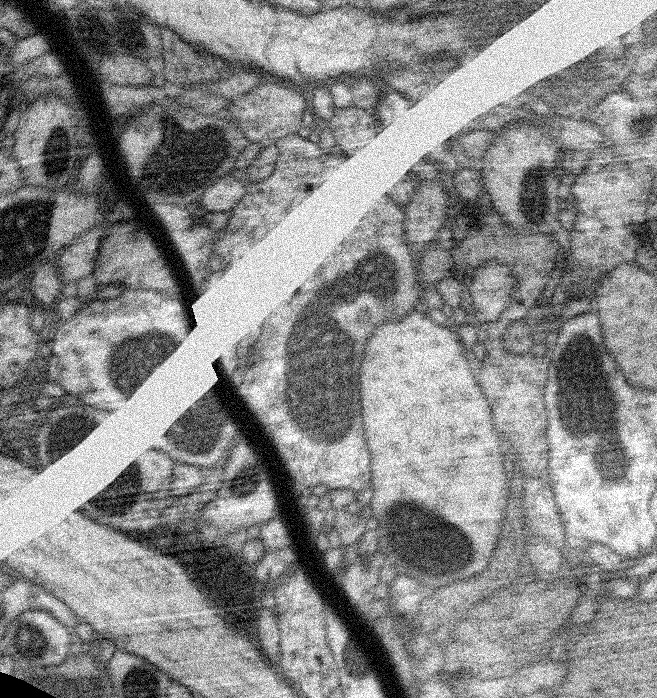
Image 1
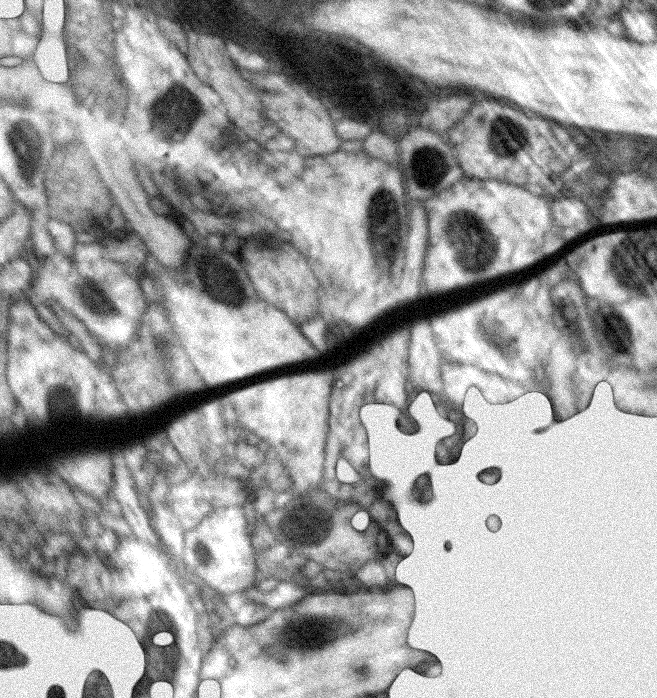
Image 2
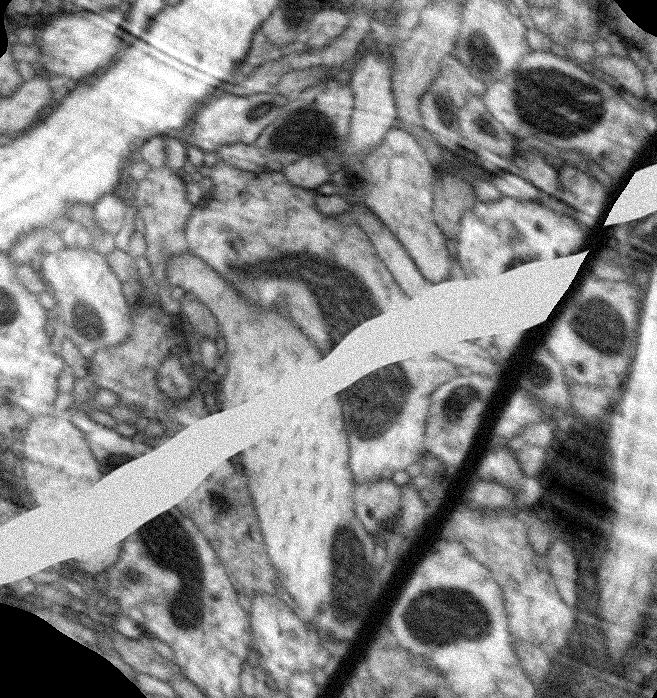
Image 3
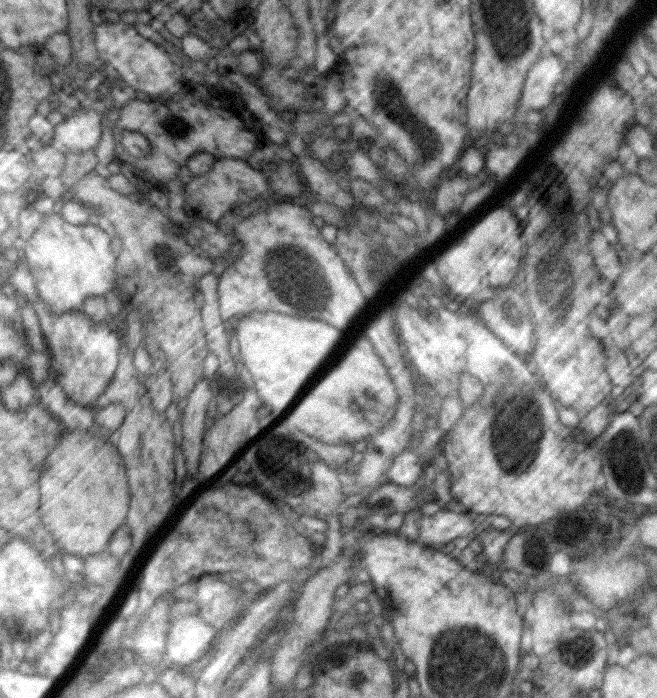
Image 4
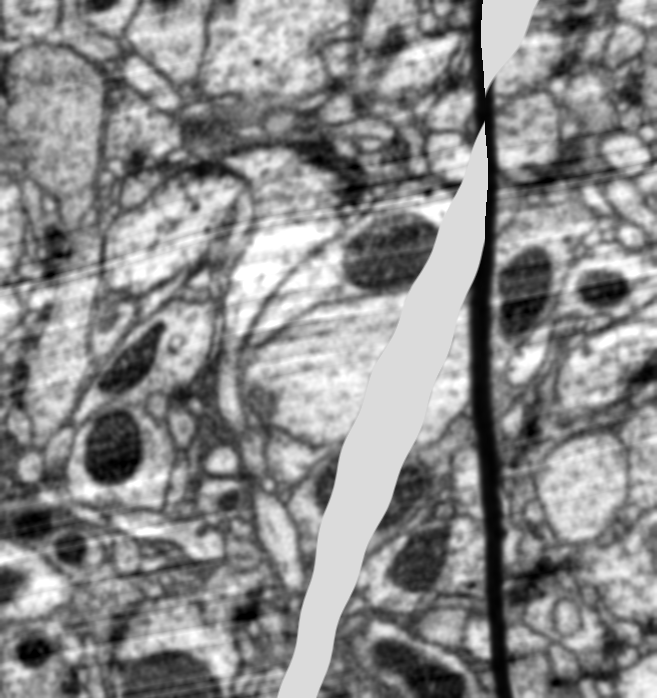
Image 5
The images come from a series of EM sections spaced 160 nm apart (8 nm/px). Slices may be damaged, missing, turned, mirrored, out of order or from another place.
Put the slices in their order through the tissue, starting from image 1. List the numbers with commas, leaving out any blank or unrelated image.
1, 3, 2, 5, 4

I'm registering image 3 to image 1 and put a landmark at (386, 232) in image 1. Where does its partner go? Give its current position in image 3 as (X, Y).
(207, 251)

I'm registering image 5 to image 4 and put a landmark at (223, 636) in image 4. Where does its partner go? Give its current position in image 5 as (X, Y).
(444, 652)

